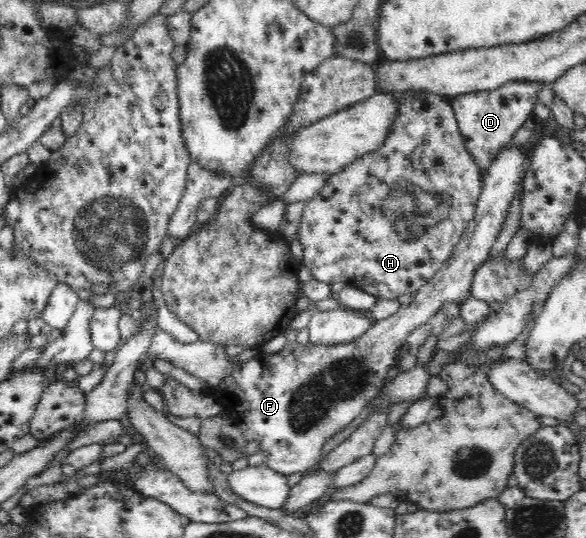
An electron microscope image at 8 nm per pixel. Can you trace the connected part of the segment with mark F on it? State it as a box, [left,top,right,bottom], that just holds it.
[146,146,534,476]

